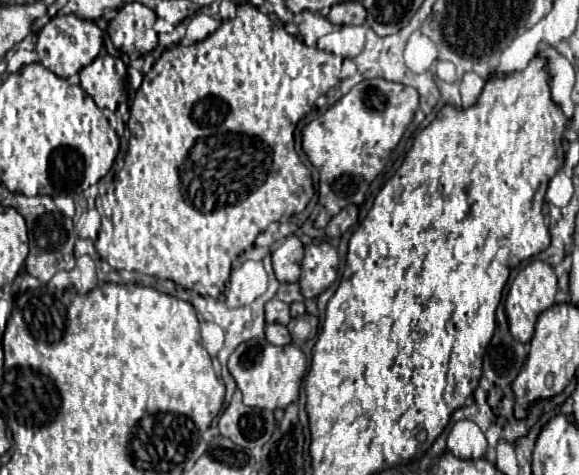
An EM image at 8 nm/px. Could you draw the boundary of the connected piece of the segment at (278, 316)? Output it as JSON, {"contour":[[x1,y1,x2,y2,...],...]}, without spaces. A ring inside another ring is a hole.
{"contour":[[273,298,273,300,269,300,265,304,265,322,267,324,273,324,273,322,277,322,277,324,289,324,289,320,291,320,291,316,289,316,289,304,285,304,285,302,277,300,277,298]]}

